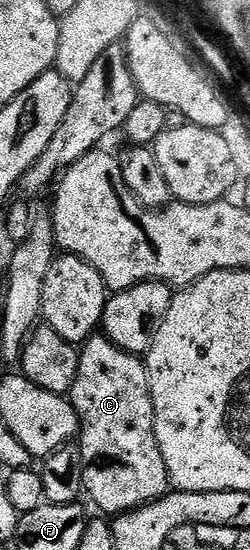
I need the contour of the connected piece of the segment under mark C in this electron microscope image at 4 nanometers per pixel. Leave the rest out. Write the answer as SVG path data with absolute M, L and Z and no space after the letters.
M95 333L89 339L85 340L79 351L79 369L75 377L75 385L71 392L71 402L77 410L77 421L79 424L79 446L81 449L81 460L83 461L83 485L84 494L89 495L89 499L98 507L100 514L105 517L116 517L123 515L127 511L134 511L137 507L146 507L148 503L154 503L156 499L162 499L163 496L170 494L171 484L167 465L163 461L163 453L159 453L159 441L155 437L155 421L153 420L153 398L149 388L149 371L145 368L144 358L127 353L119 349L110 339L106 339L104 334Z

